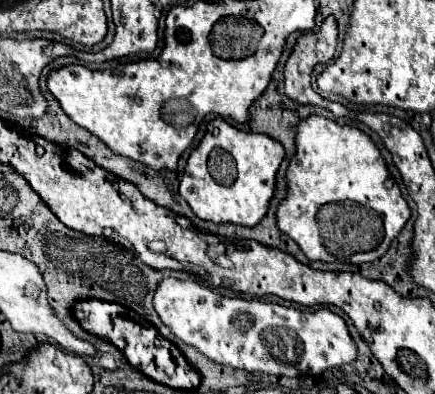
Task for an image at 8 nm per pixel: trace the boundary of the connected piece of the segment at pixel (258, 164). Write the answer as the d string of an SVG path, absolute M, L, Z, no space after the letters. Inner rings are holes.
M213 119L207 125L203 141L189 155L179 193L203 221L255 227L267 215L269 201L275 193L275 177L283 159L285 149L279 141L271 141L271 137L259 133L245 133L223 119Z

